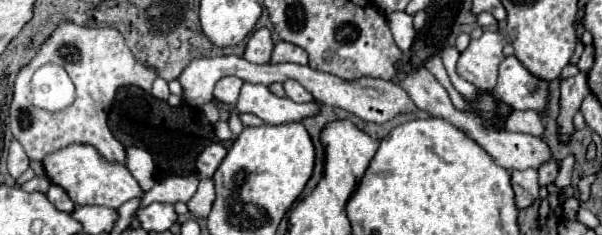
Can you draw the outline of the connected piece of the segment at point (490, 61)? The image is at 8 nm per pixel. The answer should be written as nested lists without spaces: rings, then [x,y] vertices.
[[[483,32],[479,40],[471,40],[469,48],[461,52],[457,62],[457,74],[477,88],[493,90],[497,82],[497,68],[503,56],[505,36],[499,32]]]

